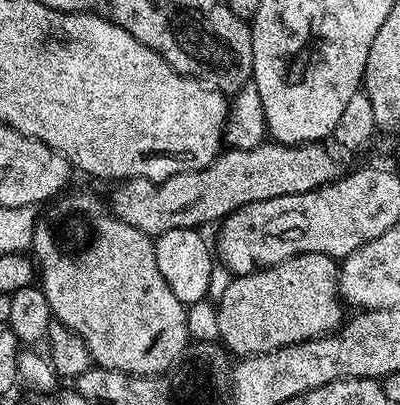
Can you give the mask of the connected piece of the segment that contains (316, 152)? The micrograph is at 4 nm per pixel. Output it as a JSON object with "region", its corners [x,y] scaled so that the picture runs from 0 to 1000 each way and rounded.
{"region":[[[665,351],[638,365],[588,365],[555,373],[513,415],[485,425],[450,425],[413,444],[360,444],[345,435],[335,444],[310,447],[293,474],[293,496],[280,496],[278,521],[338,568],[358,568],[375,588],[405,583],[418,568],[450,563],[500,565],[503,553],[540,556],[603,511],[628,501],[658,499],[700,481],[758,479],[785,472],[825,452],[835,442],[833,395],[803,368],[800,353],[778,356],[698,356]]]}

